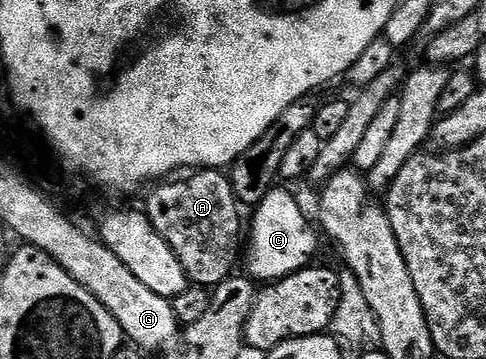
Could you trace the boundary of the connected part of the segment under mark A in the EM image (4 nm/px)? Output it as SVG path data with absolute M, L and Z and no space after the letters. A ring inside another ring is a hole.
M198 169L187 175L190 175L187 179L175 178L151 186L144 210L156 233L164 237L172 253L176 253L180 265L184 265L187 280L191 284L213 289L231 278L235 274L234 266L237 263L239 266L240 248L244 243L243 212L229 178L221 170Z

